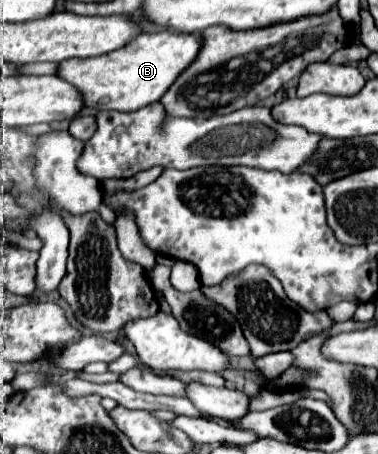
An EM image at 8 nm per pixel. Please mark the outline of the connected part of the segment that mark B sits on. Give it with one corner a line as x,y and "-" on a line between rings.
143,33
139,39
117,51
87,59
67,59
59,65
57,75
83,91
87,107
97,111
137,111
159,101
171,83
175,83
175,79
197,59
201,47
201,33

